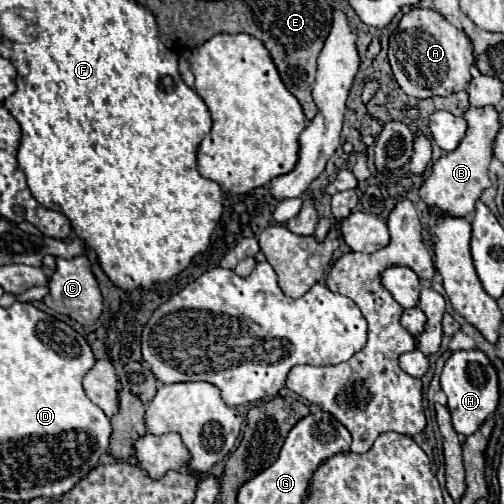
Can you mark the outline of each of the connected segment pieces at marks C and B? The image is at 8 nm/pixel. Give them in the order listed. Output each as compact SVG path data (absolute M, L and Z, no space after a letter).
M82 255L74 257L74 259L56 257L56 269L48 281L48 295L42 299L42 303L56 313L72 317L80 325L94 323L102 313L102 295L100 295L96 279L90 271L88 259Z
M470 107L464 113L468 121L468 131L460 145L452 151L442 155L434 161L428 179L424 179L422 187L418 189L422 201L430 207L430 213L436 217L470 217L474 213L474 203L482 195L484 189L490 187L488 165L492 161L492 147L498 133L498 113L494 107Z

